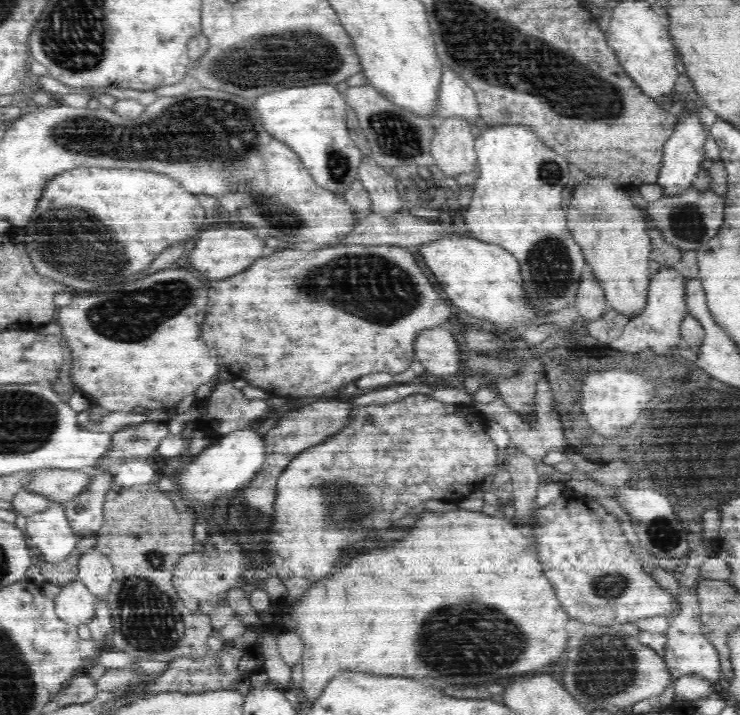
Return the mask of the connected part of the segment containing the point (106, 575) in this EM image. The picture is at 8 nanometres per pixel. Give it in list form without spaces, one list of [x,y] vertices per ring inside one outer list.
[[[96,544],[82,550],[78,556],[79,580],[82,581],[96,596],[106,595],[112,582],[113,562]]]

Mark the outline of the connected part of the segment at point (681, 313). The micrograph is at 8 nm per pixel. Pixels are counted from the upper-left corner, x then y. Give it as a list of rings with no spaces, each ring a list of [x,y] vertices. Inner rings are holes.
[[[660,266],[658,272],[651,276],[649,309],[638,322],[627,322],[623,333],[608,343],[616,350],[638,352],[651,348],[656,352],[666,352],[670,346],[681,346],[680,324],[687,314],[685,305],[685,279],[674,267]]]

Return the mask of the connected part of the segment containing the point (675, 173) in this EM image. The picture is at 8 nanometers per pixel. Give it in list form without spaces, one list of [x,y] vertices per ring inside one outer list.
[[[684,113],[678,121],[672,136],[664,143],[662,148],[662,160],[658,176],[654,180],[654,185],[658,185],[662,196],[678,197],[682,193],[692,188],[692,182],[696,174],[702,168],[700,163],[704,158],[704,141],[707,132],[702,129],[702,123],[696,119],[696,115]]]

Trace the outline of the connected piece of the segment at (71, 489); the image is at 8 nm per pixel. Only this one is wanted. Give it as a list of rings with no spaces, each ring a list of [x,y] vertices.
[[[40,466],[30,470],[30,478],[22,482],[20,490],[47,498],[49,501],[66,503],[80,494],[88,482],[88,472],[83,469]]]

